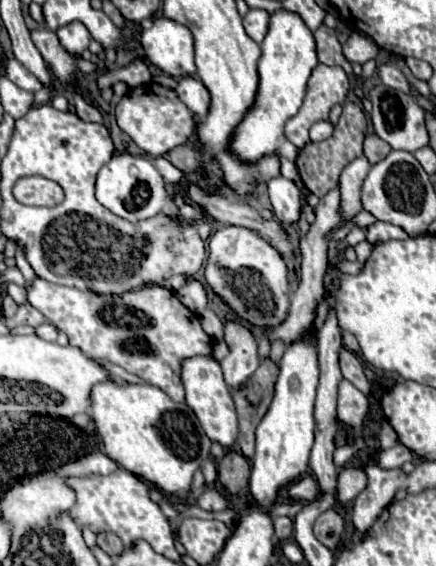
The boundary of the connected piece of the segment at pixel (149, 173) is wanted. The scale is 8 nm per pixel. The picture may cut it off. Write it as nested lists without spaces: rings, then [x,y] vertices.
[[[116,153],[108,165],[104,165],[96,179],[96,199],[114,215],[138,223],[166,211],[166,185],[160,171],[144,157]]]

